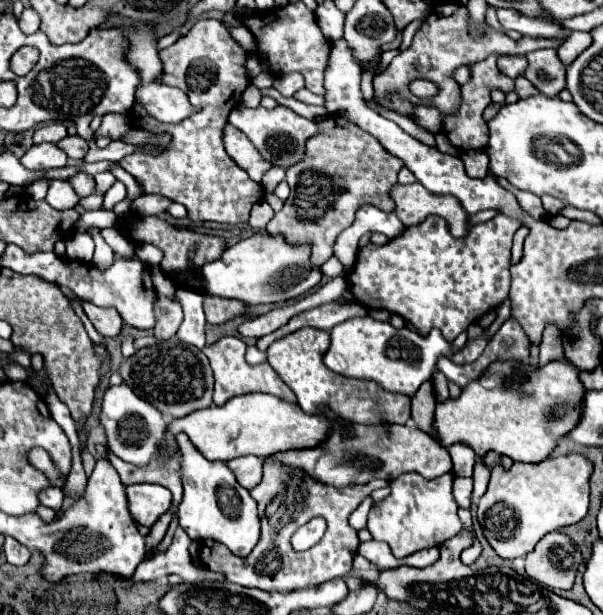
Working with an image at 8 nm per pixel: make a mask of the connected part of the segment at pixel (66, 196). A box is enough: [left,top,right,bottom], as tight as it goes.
[45,179,81,211]

